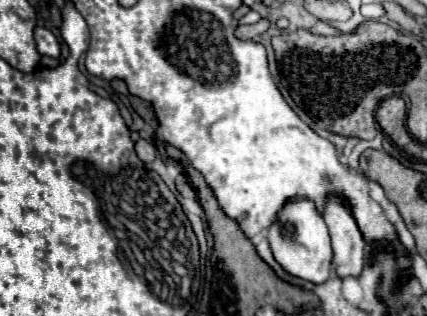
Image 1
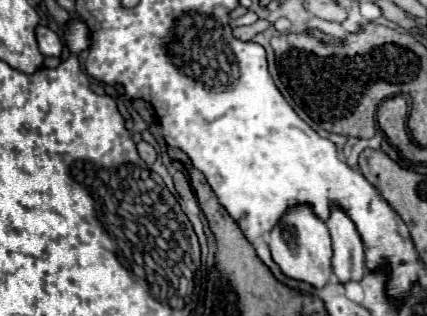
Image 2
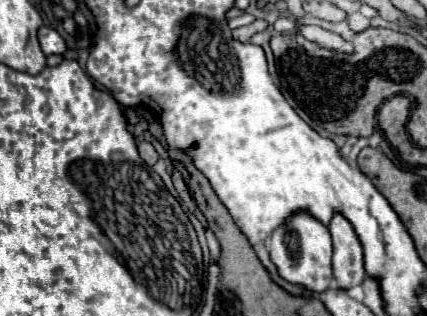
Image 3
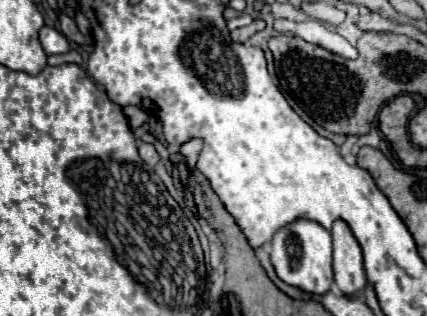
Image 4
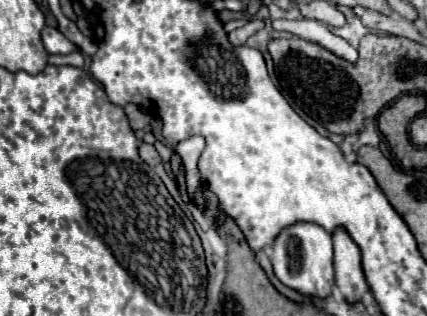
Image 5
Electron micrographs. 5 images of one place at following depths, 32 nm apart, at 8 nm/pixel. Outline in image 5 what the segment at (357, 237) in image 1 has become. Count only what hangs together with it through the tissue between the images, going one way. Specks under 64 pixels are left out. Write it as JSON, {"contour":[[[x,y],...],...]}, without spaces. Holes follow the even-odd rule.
{"contour":[[[338,228],[334,234],[334,270],[336,270],[336,286],[340,288],[344,300],[362,300],[362,296],[370,290],[362,272],[360,248],[350,238],[344,228]]]}

